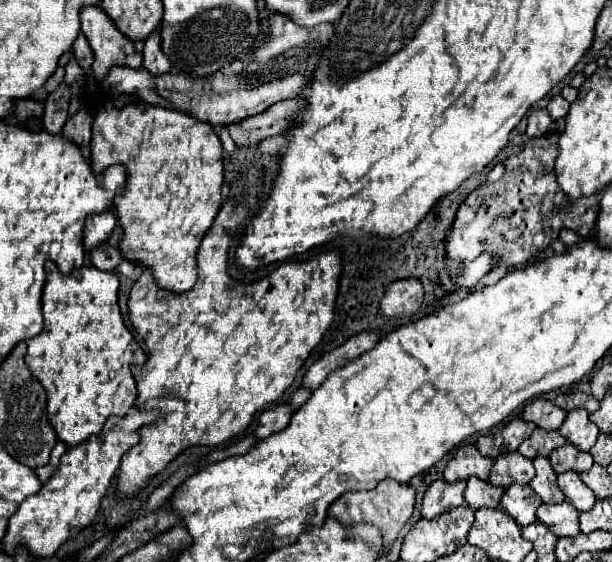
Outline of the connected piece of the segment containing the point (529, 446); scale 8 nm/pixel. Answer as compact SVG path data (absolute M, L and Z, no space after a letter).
M535 428L533 434L519 446L519 454L527 456L527 458L535 458L535 456L549 456L553 448L567 444L567 440L557 432L557 430L543 430L543 428Z

